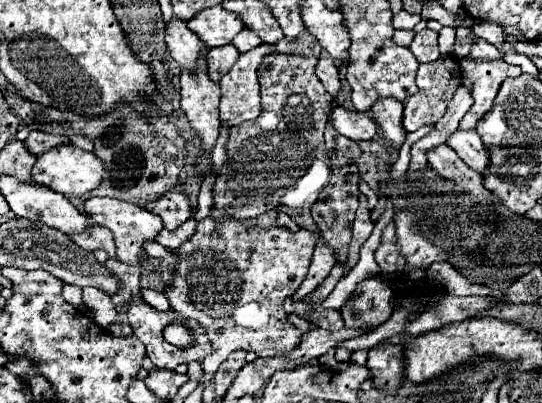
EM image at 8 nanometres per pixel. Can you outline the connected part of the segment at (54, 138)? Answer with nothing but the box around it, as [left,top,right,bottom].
[24,131,68,155]

